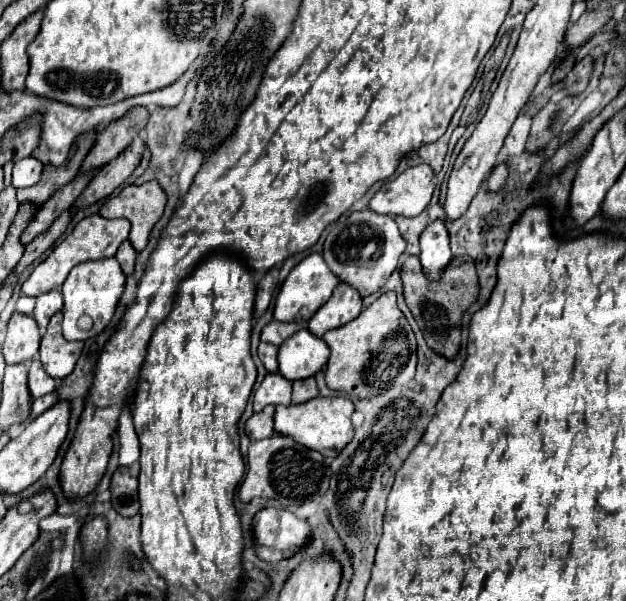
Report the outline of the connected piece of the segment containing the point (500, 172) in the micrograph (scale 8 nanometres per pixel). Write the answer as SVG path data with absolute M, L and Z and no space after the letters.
M496 165L496 169L492 171L492 175L490 175L490 181L488 181L488 187L490 187L490 191L498 191L502 185L504 185L504 181L506 181L506 165Z

